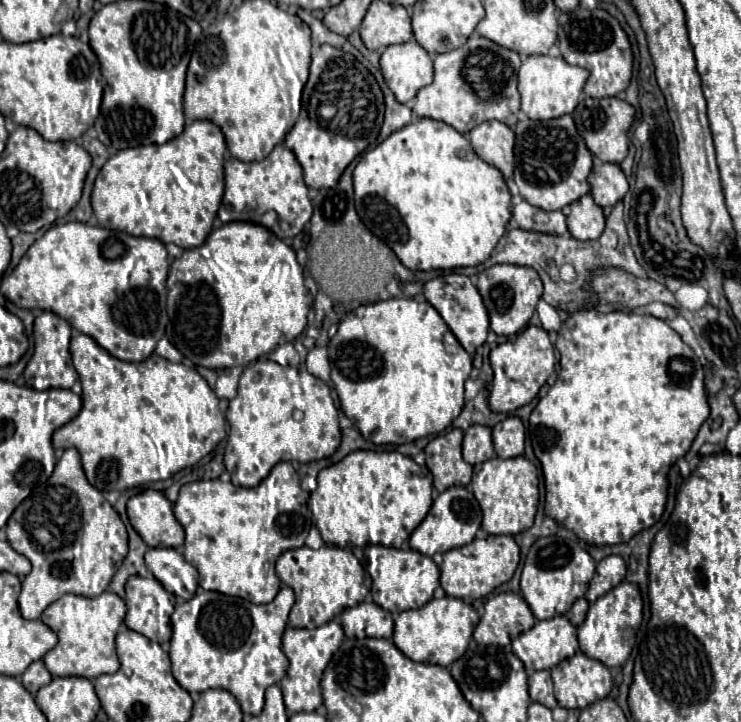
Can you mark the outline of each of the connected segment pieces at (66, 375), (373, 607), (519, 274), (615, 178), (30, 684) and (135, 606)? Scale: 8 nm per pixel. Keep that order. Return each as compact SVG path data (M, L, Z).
M43 312L35 318L35 330L33 330L33 342L35 350L25 366L23 378L29 388L35 390L49 390L49 388L71 388L77 380L77 372L71 364L71 354L69 354L69 342L71 342L71 326L59 318L53 312Z
M361 602L341 614L341 626L348 638L392 638L393 618L373 602Z
M497 264L479 274L477 290L481 292L485 308L489 312L491 330L499 336L513 336L521 328L525 328L527 322L531 320L535 306L543 294L543 284L539 280L539 274L533 268L513 266L513 264Z
M597 164L597 166L593 166L587 182L591 186L593 200L601 208L617 204L629 190L627 178L617 164Z
M41 660L33 662L33 664L23 672L23 676L21 676L21 684L23 684L25 690L31 692L33 696L37 694L37 690L39 690L41 686L45 686L45 684L51 682L51 680L53 680L53 676L49 674L49 670L45 668L45 664L43 664Z
M131 576L125 586L125 624L153 642L171 640L171 614L175 596L169 594L155 578Z

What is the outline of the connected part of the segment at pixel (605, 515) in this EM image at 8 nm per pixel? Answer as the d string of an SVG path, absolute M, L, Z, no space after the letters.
M577 310L573 312L563 326L559 328L559 338L555 342L555 348L559 352L559 362L561 370L557 374L555 384L549 388L547 396L543 396L535 410L529 416L529 436L533 444L533 452L537 460L541 462L543 468L543 480L545 480L545 514L553 518L557 524L565 526L567 530L575 532L581 540L587 544L621 544L629 542L637 532L651 528L663 514L665 500L667 500L667 472L669 466L685 456L685 452L691 448L693 438L697 436L701 424L709 416L709 404L707 404L707 394L705 394L705 372L695 356L695 352L681 340L681 336L667 326L667 322L645 316L645 314L635 314L635 312L595 312L595 310Z

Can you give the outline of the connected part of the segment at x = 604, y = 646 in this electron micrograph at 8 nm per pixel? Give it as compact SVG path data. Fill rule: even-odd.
M621 582L619 586L615 586L589 606L585 622L577 626L579 648L587 658L599 660L607 668L623 666L635 644L635 634L641 620L643 620L643 600L639 588L631 582Z

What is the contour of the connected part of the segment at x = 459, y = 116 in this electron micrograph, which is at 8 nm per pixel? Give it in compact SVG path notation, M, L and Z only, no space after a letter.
M473 32L461 48L435 56L435 78L429 86L419 90L413 114L419 118L441 120L461 134L467 134L471 128L489 120L499 120L513 128L519 114L519 66L521 60L517 52Z

